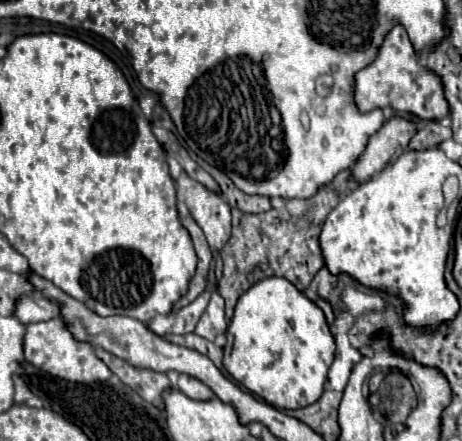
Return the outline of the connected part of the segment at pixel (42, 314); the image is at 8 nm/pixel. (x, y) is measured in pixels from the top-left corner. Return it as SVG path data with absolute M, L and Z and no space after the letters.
M38 292L22 296L16 304L16 318L20 318L24 324L42 322L42 320L58 318L58 316L60 316L60 306L54 304L52 300L44 298Z

